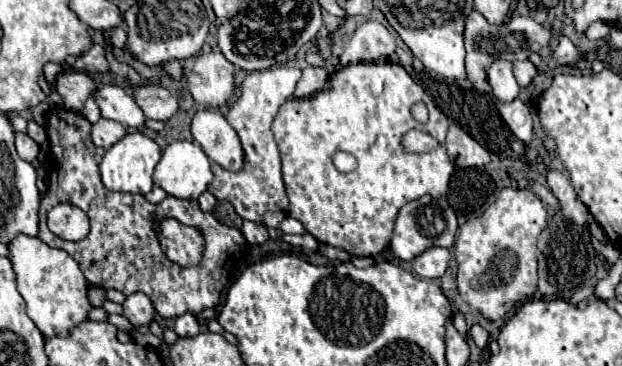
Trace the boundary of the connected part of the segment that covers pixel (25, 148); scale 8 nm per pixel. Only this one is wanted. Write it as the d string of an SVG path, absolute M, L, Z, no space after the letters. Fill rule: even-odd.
M16 133L16 149L24 161L34 161L38 155L38 143L26 133Z

